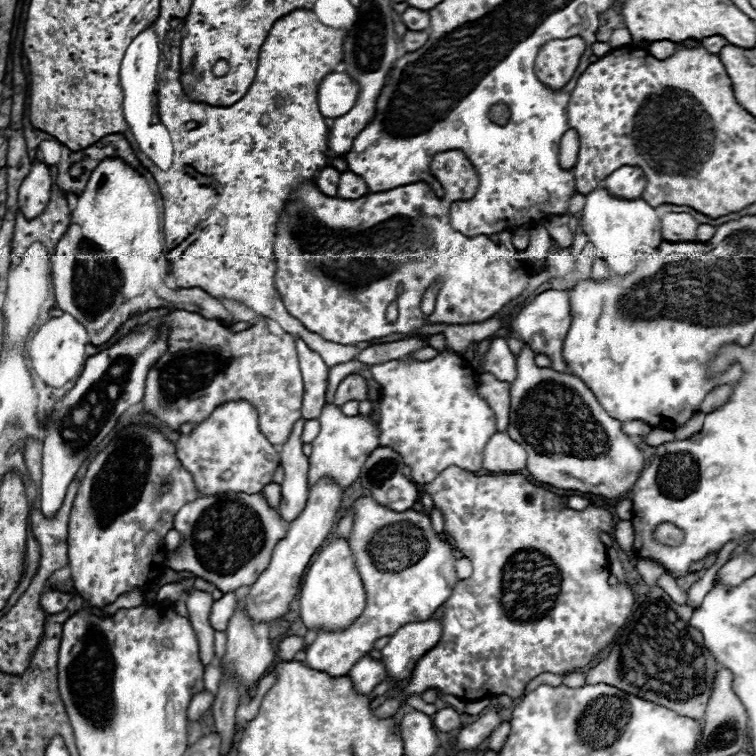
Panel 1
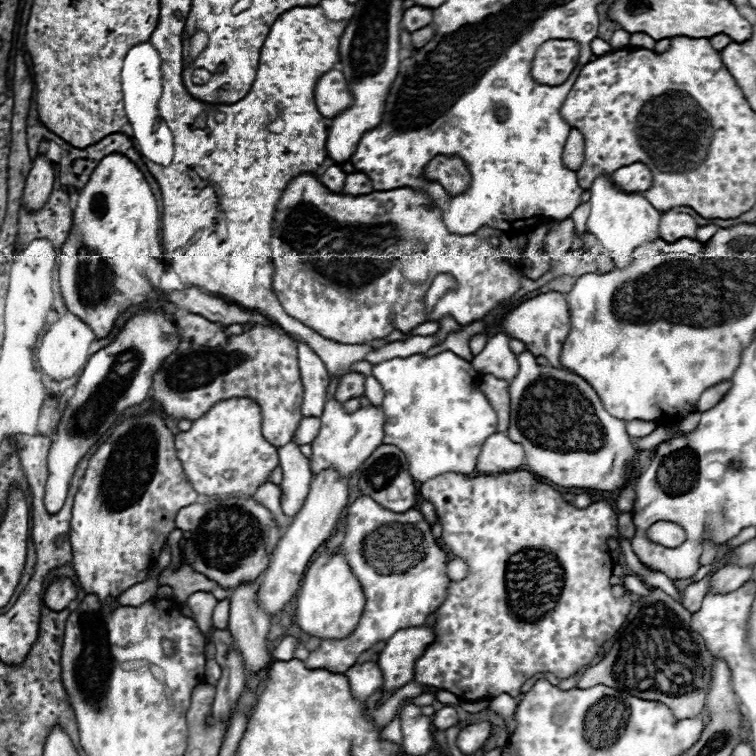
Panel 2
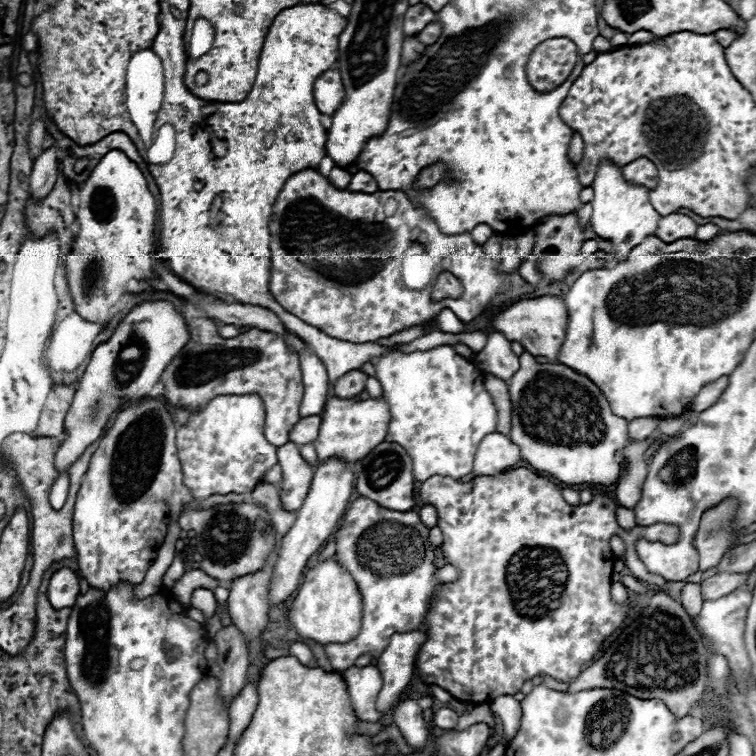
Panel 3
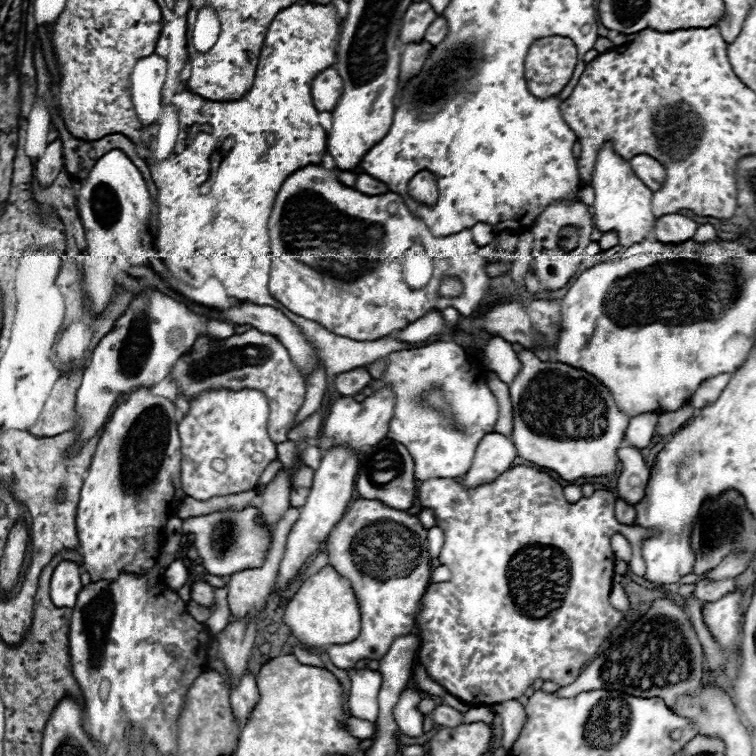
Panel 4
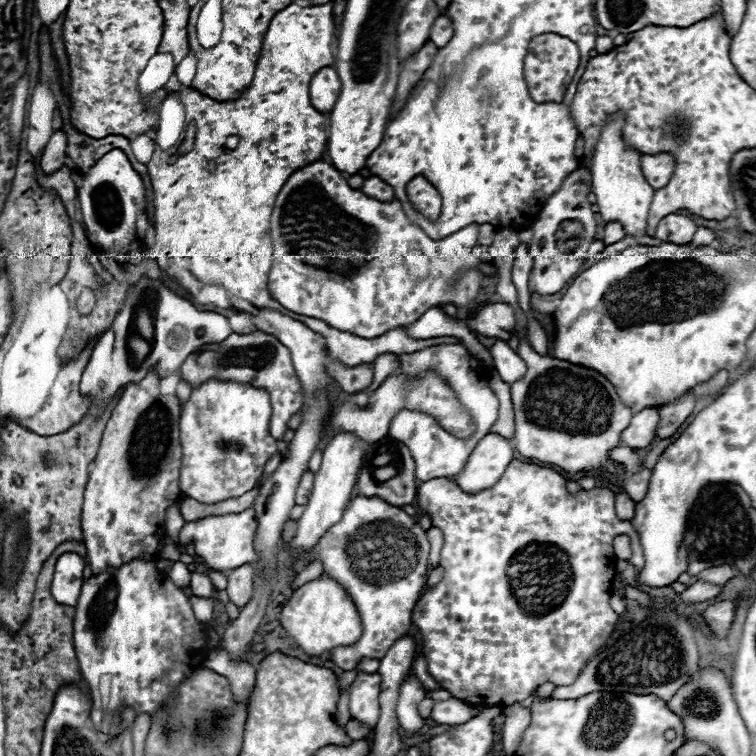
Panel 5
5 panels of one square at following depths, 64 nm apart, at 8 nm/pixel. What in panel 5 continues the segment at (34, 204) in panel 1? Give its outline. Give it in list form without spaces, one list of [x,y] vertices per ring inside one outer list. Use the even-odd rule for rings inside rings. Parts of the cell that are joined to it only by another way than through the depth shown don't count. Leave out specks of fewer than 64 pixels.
[[[56,130],[52,134],[52,138],[48,140],[46,148],[44,148],[44,154],[40,158],[40,166],[46,174],[52,174],[56,172],[60,166],[64,166],[68,162],[68,156],[66,156],[66,146],[68,146],[68,138],[66,138],[66,132],[64,130]]]

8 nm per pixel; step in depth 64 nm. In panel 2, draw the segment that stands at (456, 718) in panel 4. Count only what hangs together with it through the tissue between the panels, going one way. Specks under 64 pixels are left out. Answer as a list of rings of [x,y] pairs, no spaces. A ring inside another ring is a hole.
[[[444,706],[440,708],[434,716],[432,716],[432,724],[438,728],[438,730],[448,730],[452,726],[458,724],[458,714],[452,706]]]

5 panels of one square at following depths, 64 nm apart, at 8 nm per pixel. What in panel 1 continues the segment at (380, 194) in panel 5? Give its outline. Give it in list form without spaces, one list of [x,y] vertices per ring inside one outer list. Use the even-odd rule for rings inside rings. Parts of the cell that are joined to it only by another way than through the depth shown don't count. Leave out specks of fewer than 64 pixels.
[[[342,172],[340,176],[340,182],[338,182],[338,196],[340,198],[350,198],[350,200],[356,200],[364,194],[368,194],[368,186],[364,184],[364,178],[356,176],[354,172]]]

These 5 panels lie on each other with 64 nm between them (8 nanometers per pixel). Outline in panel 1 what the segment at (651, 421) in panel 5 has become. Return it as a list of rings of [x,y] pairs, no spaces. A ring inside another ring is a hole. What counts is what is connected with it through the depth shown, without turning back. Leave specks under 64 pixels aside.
[[[630,420],[630,422],[624,422],[624,432],[628,434],[628,436],[646,436],[650,430],[652,430],[652,426],[650,424],[646,424],[646,422],[640,422],[640,420]]]

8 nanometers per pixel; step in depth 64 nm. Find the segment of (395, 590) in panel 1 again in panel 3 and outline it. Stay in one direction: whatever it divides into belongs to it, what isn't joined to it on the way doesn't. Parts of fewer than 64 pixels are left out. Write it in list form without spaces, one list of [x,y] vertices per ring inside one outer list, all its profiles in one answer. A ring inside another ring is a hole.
[[[362,496],[348,506],[332,540],[336,542],[336,562],[352,574],[362,596],[360,634],[346,644],[324,646],[332,668],[344,672],[354,666],[356,658],[362,654],[378,658],[386,650],[392,634],[410,632],[422,624],[430,606],[430,596],[440,584],[434,576],[440,552],[432,550],[428,528],[420,522],[418,512],[388,510]]]

